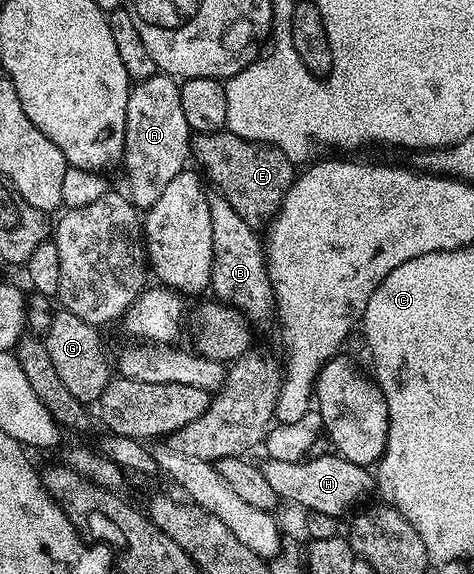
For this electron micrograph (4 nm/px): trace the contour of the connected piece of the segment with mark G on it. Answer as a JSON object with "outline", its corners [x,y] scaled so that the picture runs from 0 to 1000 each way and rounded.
{"outline":[[[133,537],[120,538],[105,557],[105,571],[89,585],[89,594],[97,599],[97,613],[105,613],[105,629],[114,632],[114,641],[122,646],[122,662],[139,669],[148,681],[148,690],[156,690],[165,699],[179,704],[200,702],[224,676],[224,669],[241,657],[238,639],[228,639],[228,624],[219,618],[219,610],[211,599],[213,578],[200,566],[184,563],[181,557],[167,556],[165,551]]]}

